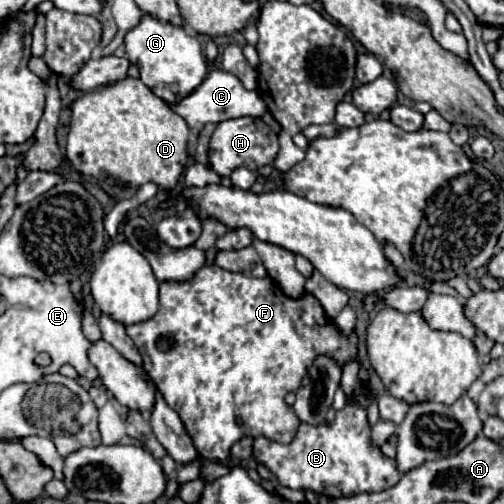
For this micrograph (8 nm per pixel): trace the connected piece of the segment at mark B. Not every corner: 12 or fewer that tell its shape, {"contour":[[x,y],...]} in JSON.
{"contour":[[353,396],[333,424],[253,456],[283,486],[329,498],[383,492],[403,476],[373,444]]}

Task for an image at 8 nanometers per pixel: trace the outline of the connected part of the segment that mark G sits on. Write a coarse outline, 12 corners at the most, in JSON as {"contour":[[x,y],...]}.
{"contour":[[151,14],[127,32],[129,62],[169,106],[207,76],[197,38]]}

